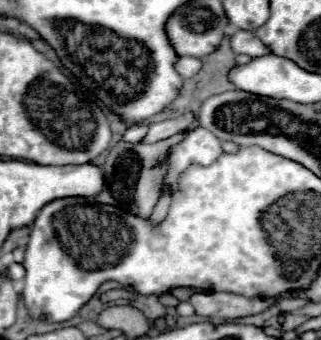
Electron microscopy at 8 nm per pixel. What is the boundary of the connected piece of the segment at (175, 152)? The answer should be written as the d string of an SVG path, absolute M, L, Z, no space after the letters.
M203 127L189 131L189 135L179 145L175 145L175 149L171 149L171 155L167 161L169 171L163 179L163 185L175 187L177 177L179 177L179 173L183 173L183 169L187 169L193 163L211 165L211 161L215 161L215 157L219 157L219 153L223 153L221 141L211 131L207 131Z

